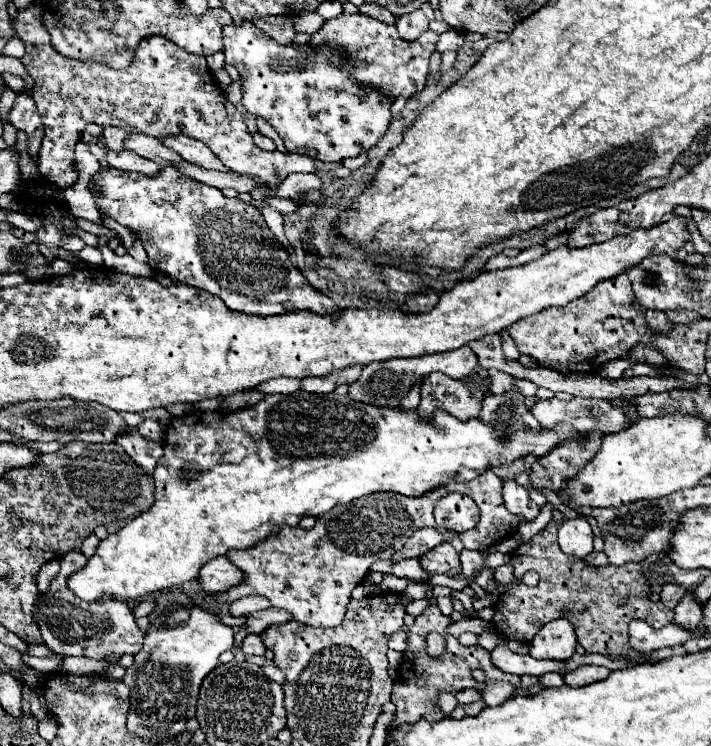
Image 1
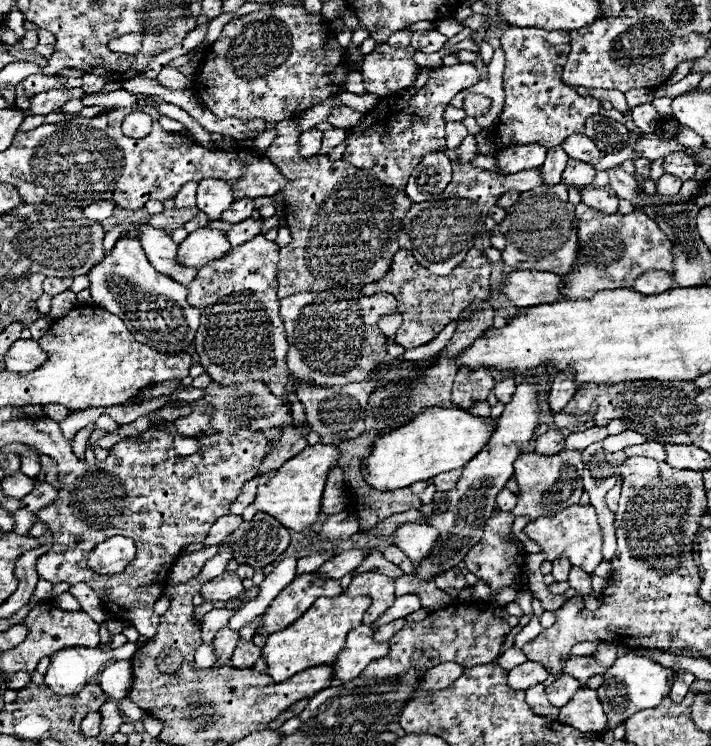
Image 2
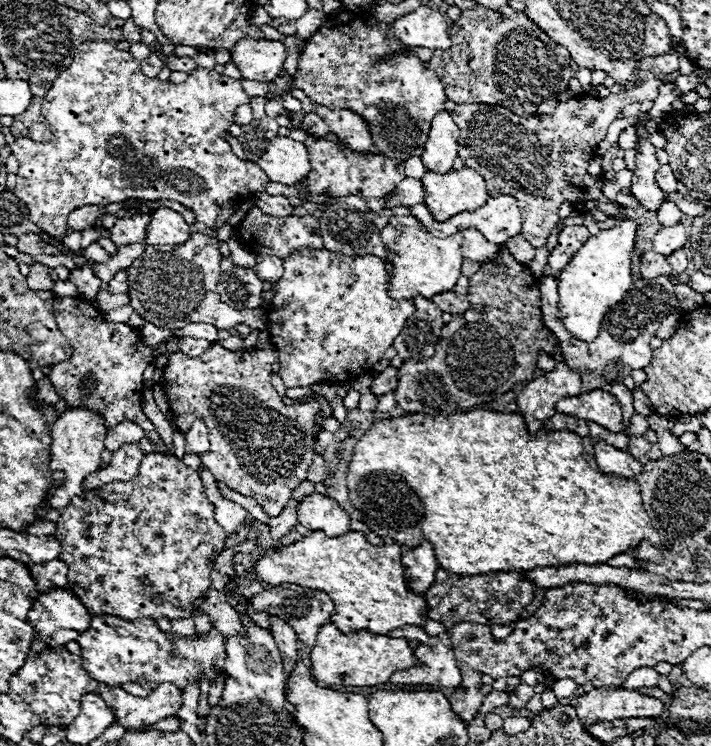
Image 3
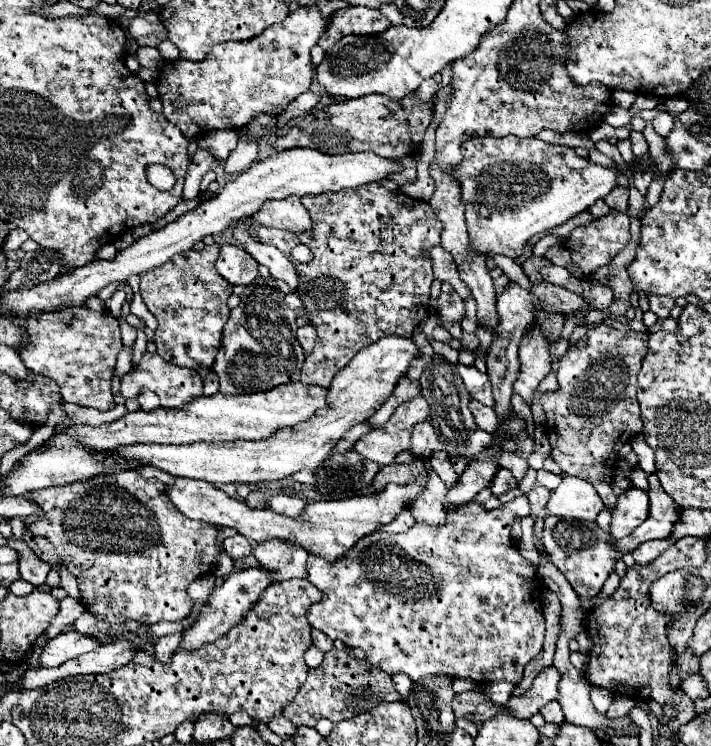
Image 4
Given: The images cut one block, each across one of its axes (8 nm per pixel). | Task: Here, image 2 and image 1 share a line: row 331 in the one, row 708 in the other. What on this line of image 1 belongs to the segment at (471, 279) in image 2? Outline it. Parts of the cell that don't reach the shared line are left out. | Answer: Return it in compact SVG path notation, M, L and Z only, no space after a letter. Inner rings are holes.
M432 600L430 608L426 608L420 616L416 616L416 622L414 626L408 630L408 650L404 652L404 658L402 658L402 664L400 664L400 678L394 682L394 692L392 692L392 702L398 706L398 712L396 712L396 718L390 726L390 730L394 728L400 728L402 724L406 722L418 722L418 720L428 720L429 722L440 721L443 718L448 717L442 708L438 706L438 696L444 694L444 692L450 692L450 694L456 694L464 688L484 688L486 684L484 682L476 682L472 676L470 676L470 670L472 668L480 668L480 670L486 670L486 676L492 678L492 680L506 680L514 686L520 686L520 676L514 676L514 674L506 674L502 670L498 670L494 664L492 664L492 658L490 658L490 652L484 650L482 646L462 646L458 642L456 636L452 636L448 632L448 628L454 624L452 618L448 616L442 616L442 612L436 608L436 602ZM428 632L440 632L446 642L448 642L448 650L442 658L438 660L432 660L430 656L426 656L424 648L426 648L426 636Z

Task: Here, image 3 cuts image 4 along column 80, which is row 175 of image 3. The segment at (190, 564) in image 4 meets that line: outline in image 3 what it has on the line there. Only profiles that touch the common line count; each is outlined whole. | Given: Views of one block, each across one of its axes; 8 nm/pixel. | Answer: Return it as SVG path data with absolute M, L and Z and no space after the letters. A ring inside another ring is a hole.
M648 78L634 82L626 86L618 94L610 94L606 98L594 98L588 94L580 94L576 98L568 98L556 106L554 114L540 114L540 116L518 116L504 106L496 104L456 104L456 108L450 112L456 126L460 126L460 150L458 156L464 160L468 168L478 170L478 174L484 174L486 190L492 198L500 194L514 194L518 200L518 206L522 210L524 226L522 236L534 246L546 246L548 234L556 228L558 222L558 208L562 202L570 202L574 210L588 212L596 222L606 220L612 214L624 212L626 208L620 206L614 200L608 200L602 194L602 180L598 176L588 174L588 160L594 156L596 146L606 138L608 126L620 116L624 106L640 100L654 100L658 96L660 86L666 84L664 80Z

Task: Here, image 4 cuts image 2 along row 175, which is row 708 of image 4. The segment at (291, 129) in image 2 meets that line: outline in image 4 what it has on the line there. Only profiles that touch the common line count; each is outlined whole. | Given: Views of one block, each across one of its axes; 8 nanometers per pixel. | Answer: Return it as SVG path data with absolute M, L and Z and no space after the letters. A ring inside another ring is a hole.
M332 648L332 652L324 656L322 664L308 672L306 682L298 690L296 698L284 706L282 716L286 716L296 726L314 726L320 718L340 722L352 718L354 714L372 710L382 700L400 700L398 692L394 690L392 678L368 664L366 660L358 660L342 650Z

